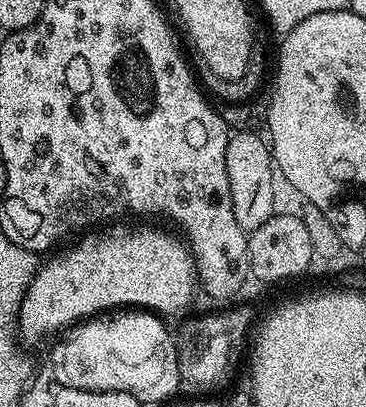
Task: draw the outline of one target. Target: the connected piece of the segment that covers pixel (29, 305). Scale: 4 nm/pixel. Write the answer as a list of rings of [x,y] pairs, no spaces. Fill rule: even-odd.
[[[115,223],[110,227],[88,232],[76,240],[80,241],[72,249],[67,249],[64,253],[56,252],[52,261],[44,260],[40,264],[19,308],[17,333],[22,340],[24,337],[29,344],[35,345],[38,341],[45,340],[50,333],[58,334],[64,327],[120,307],[142,307],[159,315],[168,315],[167,313],[175,313],[190,303],[195,289],[197,293],[195,258],[191,256],[190,248],[174,232],[171,234],[163,229],[154,229],[151,226],[154,224],[123,224],[127,223]]]

